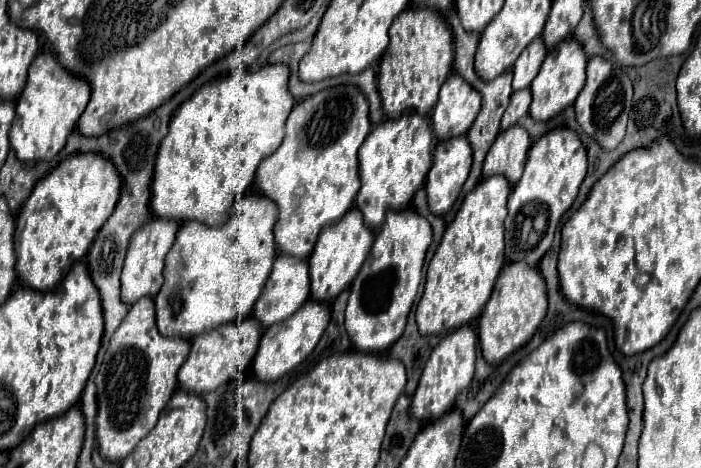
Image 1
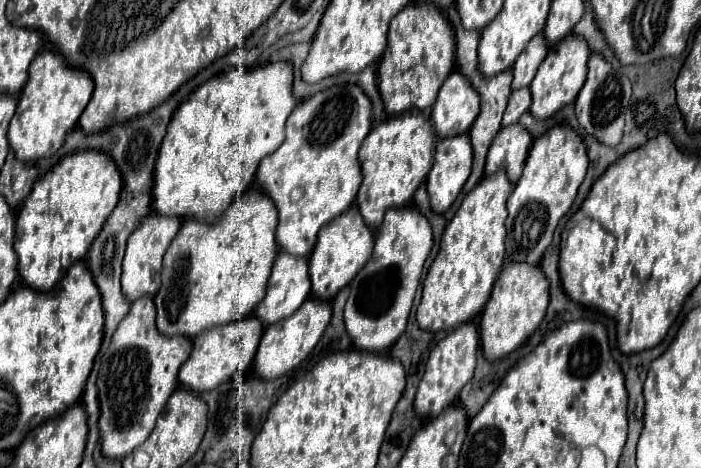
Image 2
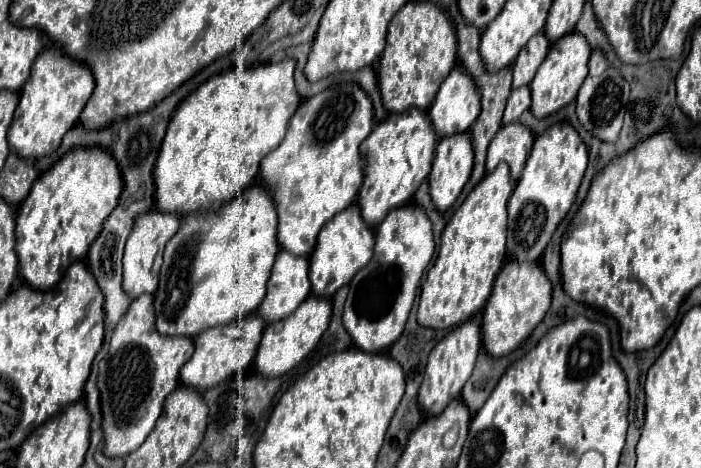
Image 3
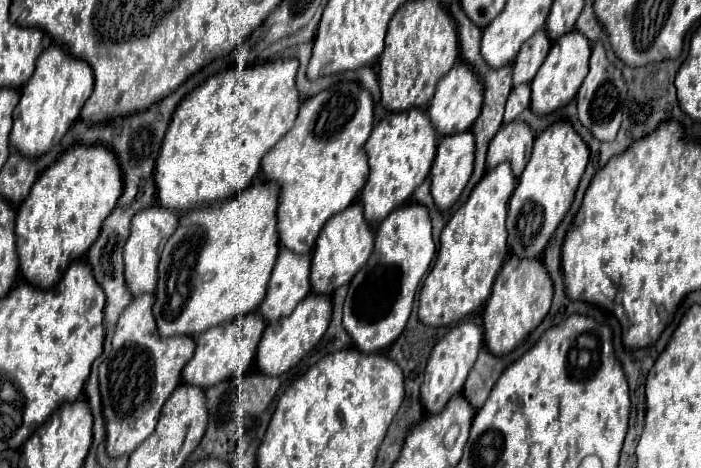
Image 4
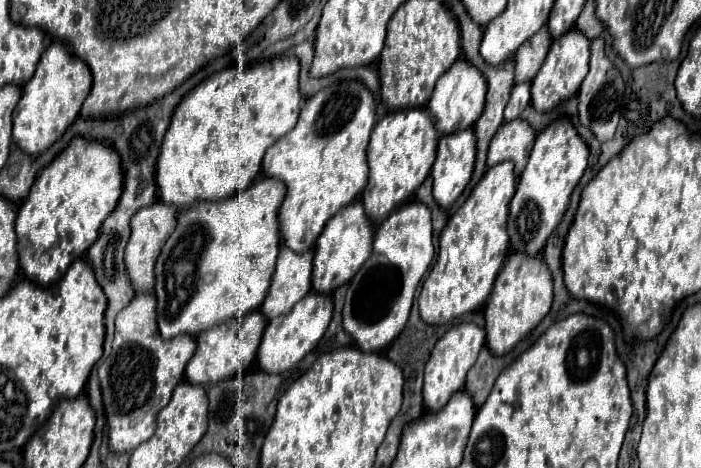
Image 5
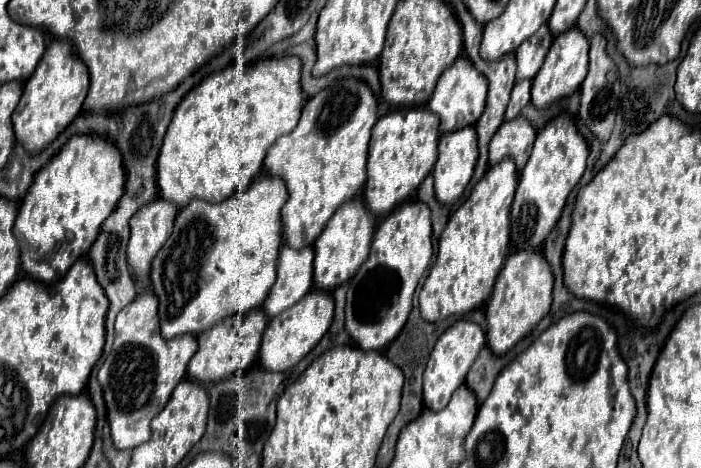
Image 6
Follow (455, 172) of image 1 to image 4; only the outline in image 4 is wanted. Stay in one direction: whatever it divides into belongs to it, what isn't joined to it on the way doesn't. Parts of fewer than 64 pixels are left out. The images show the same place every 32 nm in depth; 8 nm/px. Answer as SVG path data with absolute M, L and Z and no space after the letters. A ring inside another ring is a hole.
M470 130L440 138L436 160L430 170L432 198L440 210L450 208L468 184L474 166L474 152L476 146Z

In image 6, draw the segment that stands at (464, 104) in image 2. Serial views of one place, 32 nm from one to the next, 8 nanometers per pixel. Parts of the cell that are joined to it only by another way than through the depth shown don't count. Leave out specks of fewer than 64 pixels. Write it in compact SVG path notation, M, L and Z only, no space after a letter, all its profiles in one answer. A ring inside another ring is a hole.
M460 56L440 76L436 90L428 102L428 110L440 118L440 132L452 132L456 128L474 126L480 112L484 112L486 94L488 94L488 80L484 80L484 76L480 76L476 66L466 56Z

